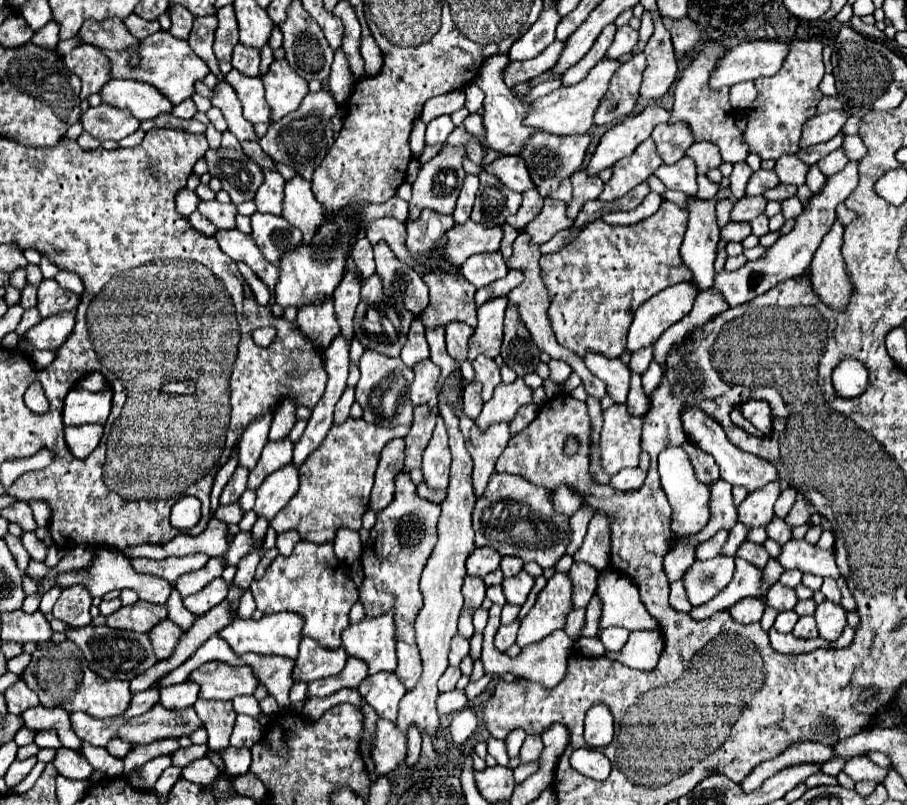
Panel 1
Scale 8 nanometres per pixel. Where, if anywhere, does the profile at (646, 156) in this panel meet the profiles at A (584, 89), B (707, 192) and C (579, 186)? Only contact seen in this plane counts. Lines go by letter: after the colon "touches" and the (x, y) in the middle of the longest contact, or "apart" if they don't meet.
A: apart
B: apart
C: touches (601, 191)

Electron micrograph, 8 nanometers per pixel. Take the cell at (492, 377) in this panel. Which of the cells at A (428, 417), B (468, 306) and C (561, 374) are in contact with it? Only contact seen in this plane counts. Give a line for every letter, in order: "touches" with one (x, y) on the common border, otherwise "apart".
A: apart
B: apart
C: apart

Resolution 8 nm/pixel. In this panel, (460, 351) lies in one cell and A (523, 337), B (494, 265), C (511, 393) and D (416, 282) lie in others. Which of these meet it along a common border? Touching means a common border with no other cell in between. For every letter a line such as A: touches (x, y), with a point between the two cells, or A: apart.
A: apart
B: apart
C: apart
D: apart

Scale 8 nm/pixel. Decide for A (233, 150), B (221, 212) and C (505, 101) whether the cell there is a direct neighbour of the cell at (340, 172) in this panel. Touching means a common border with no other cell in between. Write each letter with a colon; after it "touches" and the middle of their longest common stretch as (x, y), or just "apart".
A: apart
B: apart
C: touches (480, 67)

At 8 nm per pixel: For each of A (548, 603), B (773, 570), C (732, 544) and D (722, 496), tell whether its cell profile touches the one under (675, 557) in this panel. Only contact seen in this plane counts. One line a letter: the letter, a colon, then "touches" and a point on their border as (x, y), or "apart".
A: apart
B: apart
C: apart
D: touches (687, 543)

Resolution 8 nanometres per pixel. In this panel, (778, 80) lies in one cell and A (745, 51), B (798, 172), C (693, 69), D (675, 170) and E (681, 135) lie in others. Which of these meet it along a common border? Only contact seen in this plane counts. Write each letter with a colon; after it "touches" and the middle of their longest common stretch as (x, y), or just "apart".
A: touches (779, 69)
B: touches (786, 154)
C: touches (744, 142)
D: apart
E: apart

